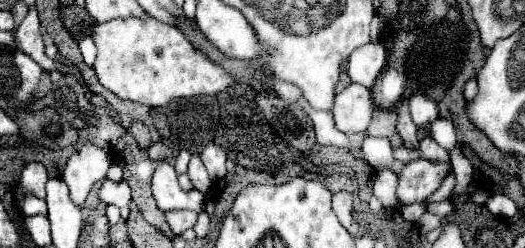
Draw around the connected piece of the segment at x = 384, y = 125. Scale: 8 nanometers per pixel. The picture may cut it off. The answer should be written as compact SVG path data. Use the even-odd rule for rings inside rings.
M377 108L371 118L371 126L367 130L371 136L385 136L391 140L391 146L397 148L403 142L399 140L399 134L395 132L395 110L381 110Z

